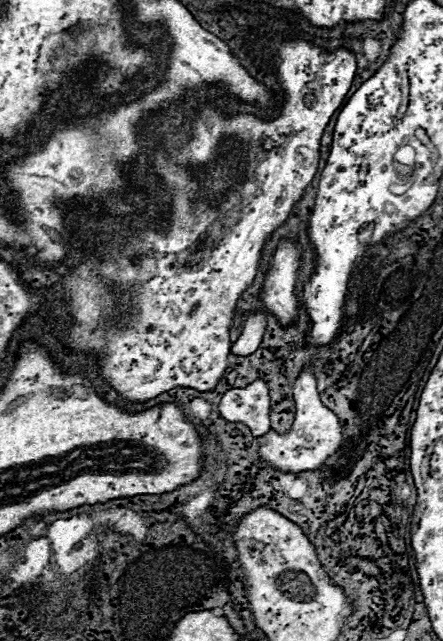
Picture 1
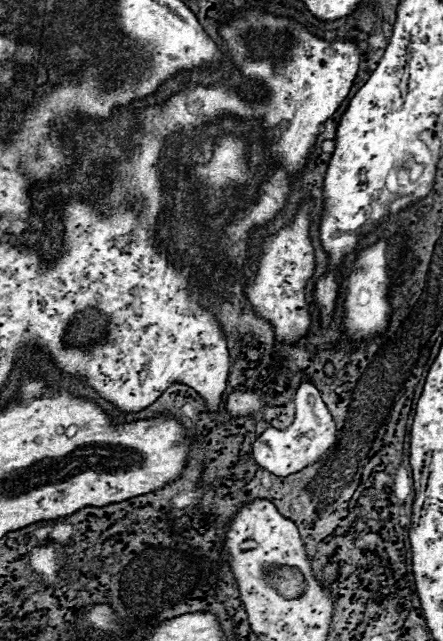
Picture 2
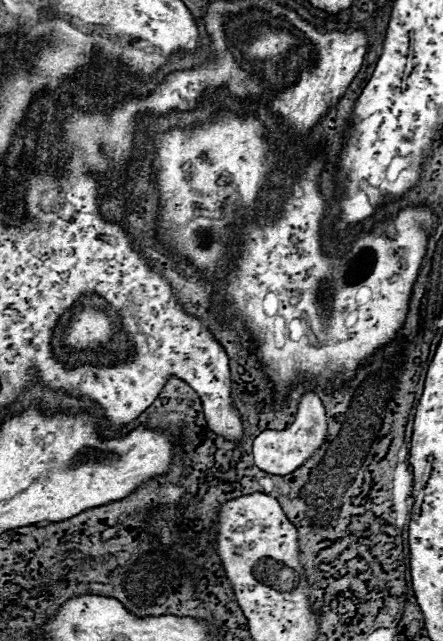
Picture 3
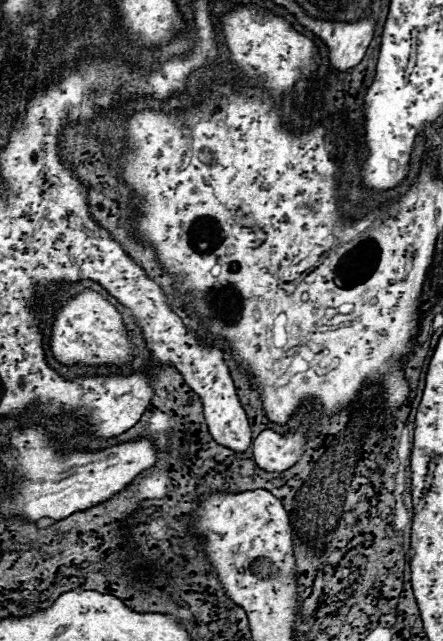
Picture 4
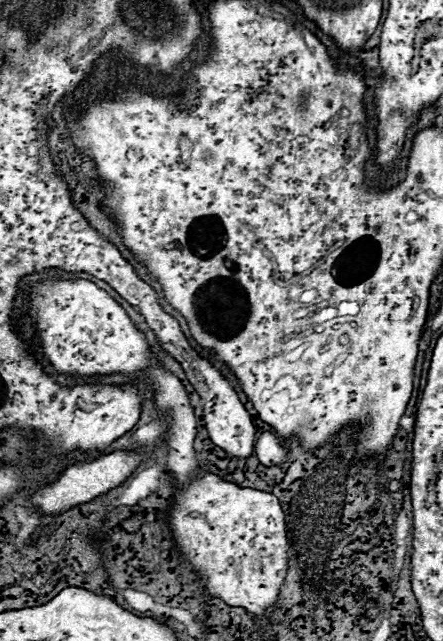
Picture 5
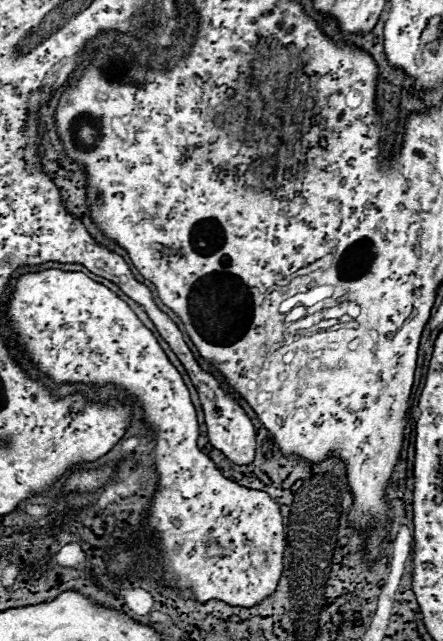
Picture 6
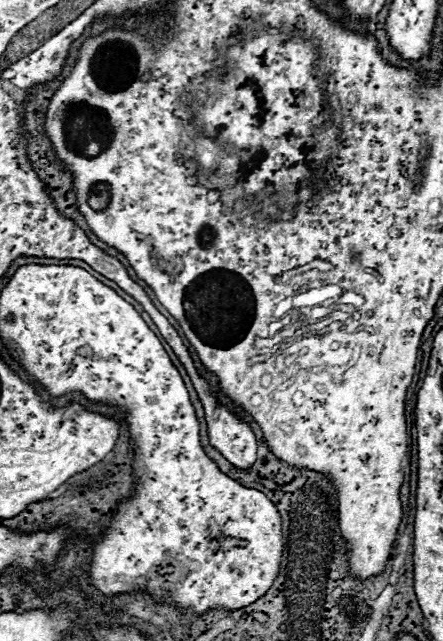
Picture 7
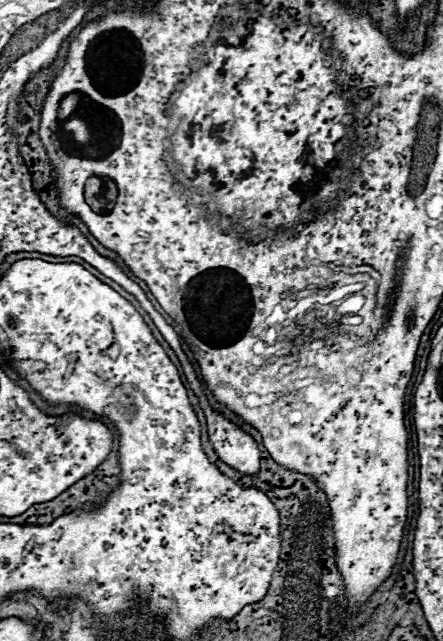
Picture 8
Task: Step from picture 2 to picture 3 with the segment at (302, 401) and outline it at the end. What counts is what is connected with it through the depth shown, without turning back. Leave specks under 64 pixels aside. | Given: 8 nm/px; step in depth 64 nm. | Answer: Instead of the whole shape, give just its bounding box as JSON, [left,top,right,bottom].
[254,390,328,476]

